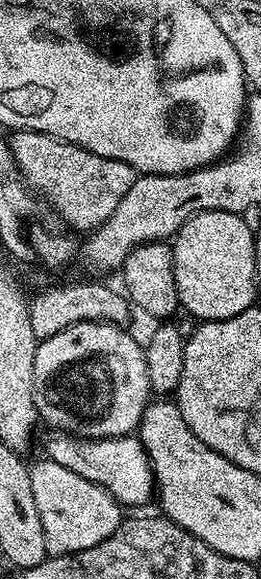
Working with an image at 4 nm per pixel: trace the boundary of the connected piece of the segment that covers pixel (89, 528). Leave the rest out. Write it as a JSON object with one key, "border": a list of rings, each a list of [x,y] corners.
{"border":[[[41,457],[37,464],[33,463],[29,476],[31,493],[35,493],[35,509],[39,509],[39,521],[43,523],[43,541],[47,541],[50,556],[91,549],[91,545],[107,541],[120,525],[123,518],[121,504],[113,500],[107,489],[87,481],[87,477],[63,469],[63,465],[48,457]]]}

